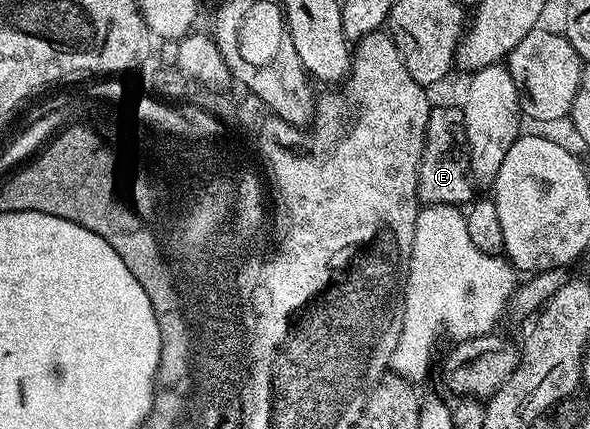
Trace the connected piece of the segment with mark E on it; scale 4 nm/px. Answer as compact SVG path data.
M434 103L429 109L427 134L417 171L417 199L422 205L465 206L474 199L475 181L469 171L469 150L465 139L465 109L453 104Z

